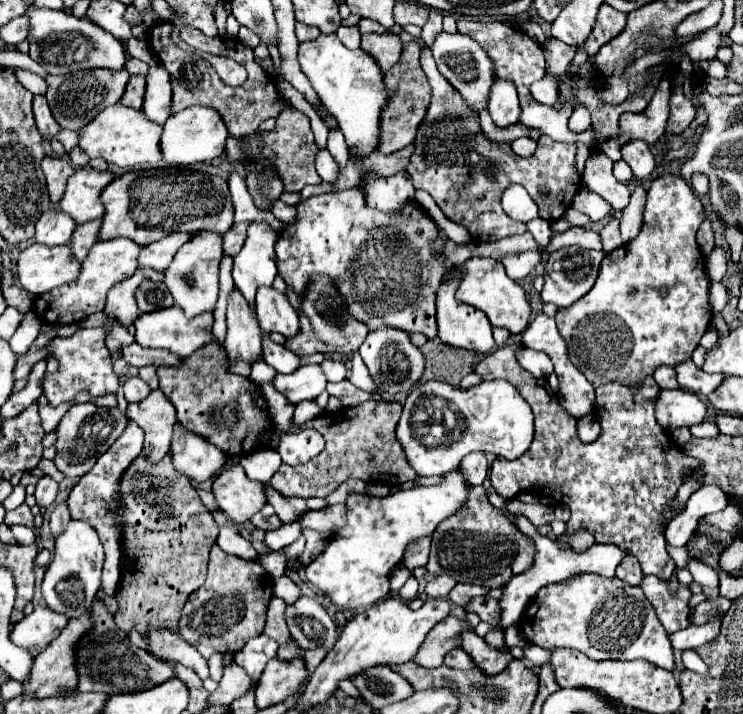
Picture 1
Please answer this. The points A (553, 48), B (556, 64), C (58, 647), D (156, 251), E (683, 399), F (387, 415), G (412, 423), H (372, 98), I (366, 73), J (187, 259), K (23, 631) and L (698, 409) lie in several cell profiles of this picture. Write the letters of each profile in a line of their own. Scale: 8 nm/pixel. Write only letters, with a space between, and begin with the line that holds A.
A B
C
D
E L
F
G
H I
J
K

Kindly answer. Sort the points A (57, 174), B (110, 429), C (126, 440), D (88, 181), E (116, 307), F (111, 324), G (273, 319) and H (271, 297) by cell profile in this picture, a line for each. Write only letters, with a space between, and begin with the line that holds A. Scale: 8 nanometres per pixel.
A
B
C
D
E
F
G H

